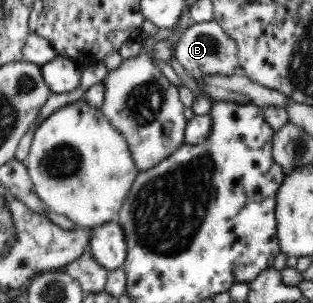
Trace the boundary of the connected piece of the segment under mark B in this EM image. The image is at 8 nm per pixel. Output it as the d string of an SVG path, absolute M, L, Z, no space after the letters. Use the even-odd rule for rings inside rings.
M216 22L191 23L178 35L173 46L174 59L196 82L202 81L204 75L234 75L240 72L236 44L224 34L224 30Z

